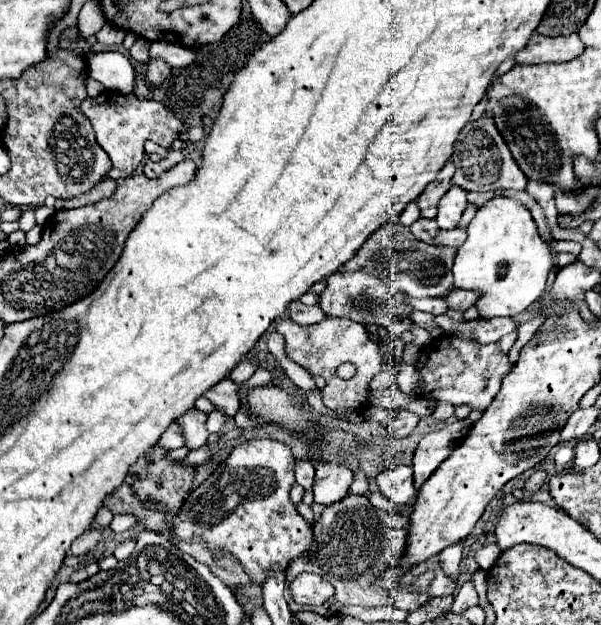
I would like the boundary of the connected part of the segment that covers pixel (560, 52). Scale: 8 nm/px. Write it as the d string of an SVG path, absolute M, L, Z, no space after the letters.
M532 34L530 42L516 54L516 64L558 64L582 54L584 46L578 34L570 36L540 36Z

